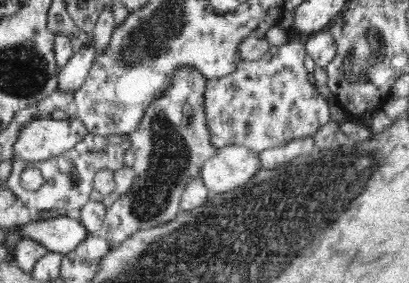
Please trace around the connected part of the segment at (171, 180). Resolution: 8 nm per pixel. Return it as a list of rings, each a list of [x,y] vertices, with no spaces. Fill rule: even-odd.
[[[181,67],[172,76],[160,98],[146,108],[138,126],[129,139],[136,160],[132,166],[134,180],[128,193],[118,199],[105,212],[98,235],[115,246],[139,229],[154,228],[174,220],[182,211],[181,196],[186,185],[201,176],[206,160],[218,150],[208,135],[204,97],[207,78],[192,67]]]

